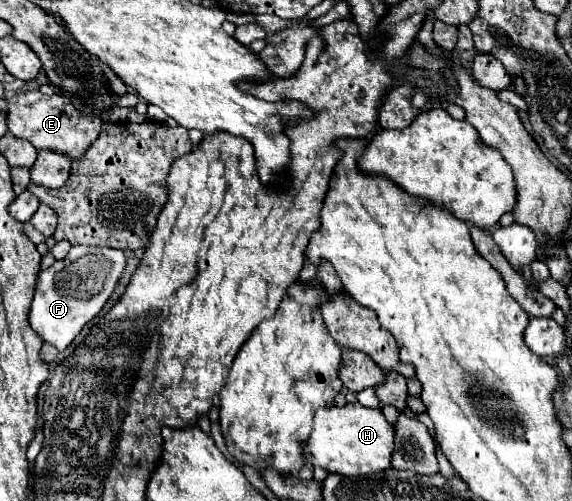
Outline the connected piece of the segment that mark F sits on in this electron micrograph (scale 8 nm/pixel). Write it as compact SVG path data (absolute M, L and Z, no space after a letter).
M73 246L67 258L55 262L47 270L41 270L33 306L29 312L31 328L47 344L63 352L83 330L83 326L101 312L105 302L113 294L123 274L123 268L125 268L125 254L121 250Z

